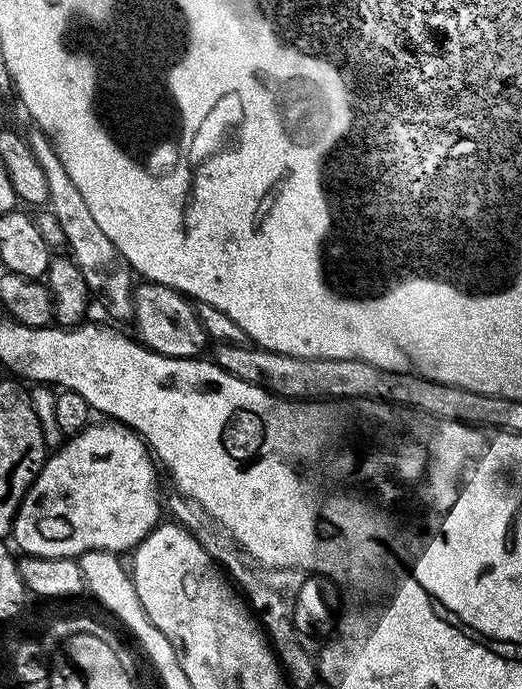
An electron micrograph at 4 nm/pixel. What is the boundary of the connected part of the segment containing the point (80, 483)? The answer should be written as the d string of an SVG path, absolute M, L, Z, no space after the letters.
M97 422L89 423L88 427L82 429L81 432L76 433L74 436L67 437L67 439L45 459L42 470L36 475L35 482L28 487L28 492L22 498L20 508L16 511L16 517L12 523L12 530L10 533L11 539L16 539L17 546L21 548L19 551L23 553L23 555L41 556L42 558L62 558L63 556L77 558L88 551L106 551L115 554L122 551L133 551L153 532L153 530L155 530L157 524L161 523L160 488L156 485L157 465L150 455L148 445L145 444L138 432L133 432L132 429L127 428L124 424L119 422L96 423Z

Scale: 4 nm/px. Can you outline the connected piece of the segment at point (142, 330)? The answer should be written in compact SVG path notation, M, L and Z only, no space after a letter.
M140 282L135 285L132 294L132 319L136 324L135 339L151 352L174 358L196 358L201 355L204 344L209 343L208 335L198 322L193 301L182 292L175 292L165 284Z

